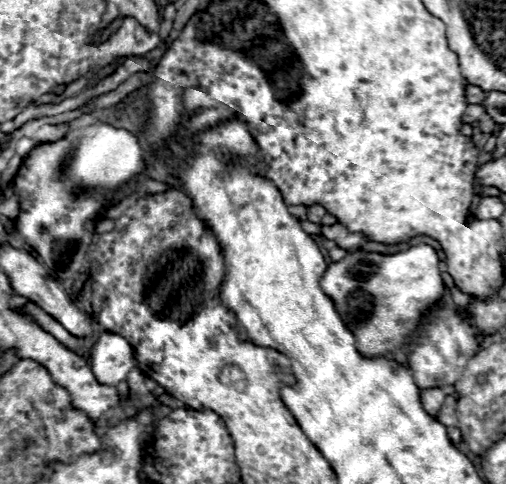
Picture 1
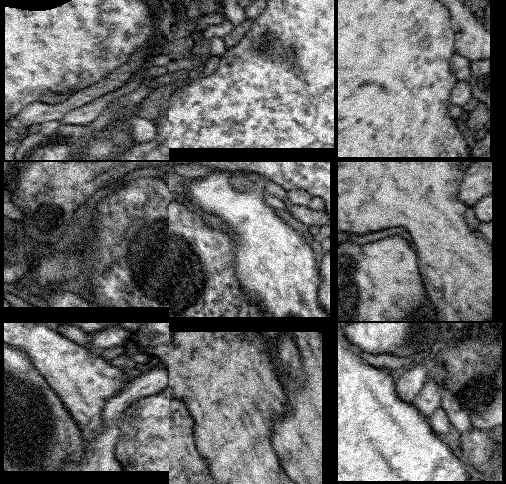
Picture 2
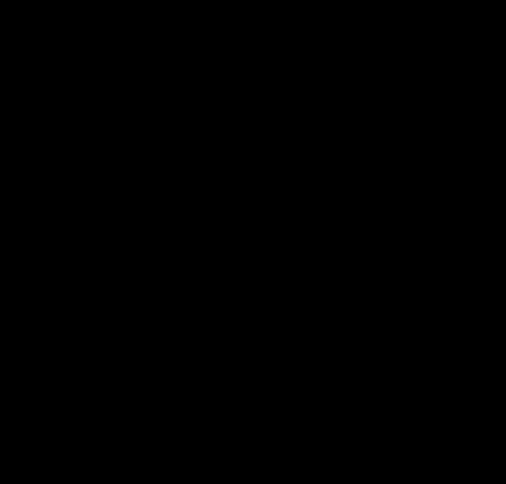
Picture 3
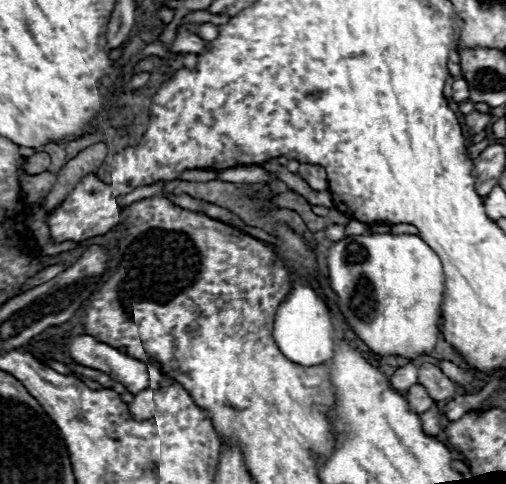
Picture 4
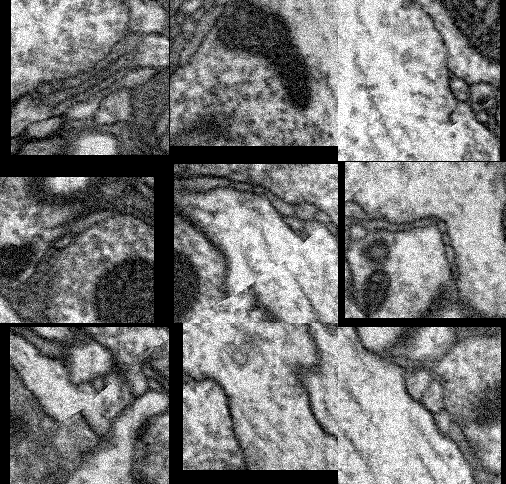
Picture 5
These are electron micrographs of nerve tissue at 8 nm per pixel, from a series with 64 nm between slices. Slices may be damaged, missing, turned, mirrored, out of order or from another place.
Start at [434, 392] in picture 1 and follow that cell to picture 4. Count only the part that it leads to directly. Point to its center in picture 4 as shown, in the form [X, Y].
[403, 378]

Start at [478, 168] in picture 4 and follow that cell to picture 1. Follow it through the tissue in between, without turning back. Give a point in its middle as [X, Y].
[505, 173]

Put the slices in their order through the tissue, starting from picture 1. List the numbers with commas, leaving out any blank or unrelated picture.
1, 5, 2, 4

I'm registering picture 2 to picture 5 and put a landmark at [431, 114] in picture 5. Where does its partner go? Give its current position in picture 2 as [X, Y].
[432, 98]

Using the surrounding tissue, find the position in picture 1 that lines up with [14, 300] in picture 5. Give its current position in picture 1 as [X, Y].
[71, 288]

